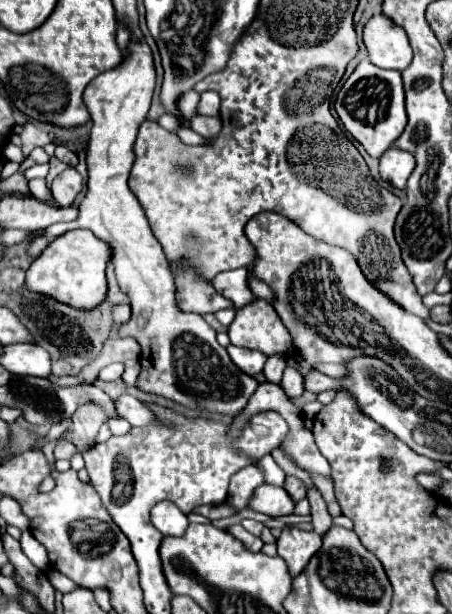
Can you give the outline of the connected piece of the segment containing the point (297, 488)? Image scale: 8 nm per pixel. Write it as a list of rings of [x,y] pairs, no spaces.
[[[287,476],[285,478],[285,484],[283,484],[283,488],[287,490],[287,494],[295,500],[295,502],[299,502],[299,500],[303,500],[305,496],[307,496],[307,490],[305,490],[305,486],[297,480],[297,478],[293,478],[293,476]]]

